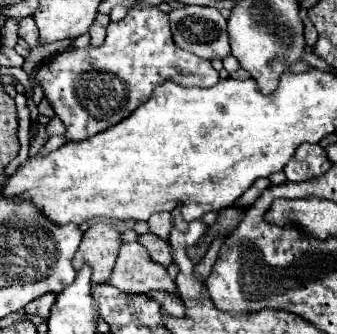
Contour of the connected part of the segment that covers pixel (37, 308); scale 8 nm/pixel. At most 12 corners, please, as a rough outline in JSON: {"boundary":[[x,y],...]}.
{"boundary":[[44,294],[26,304],[26,314],[48,318],[56,294]]}

